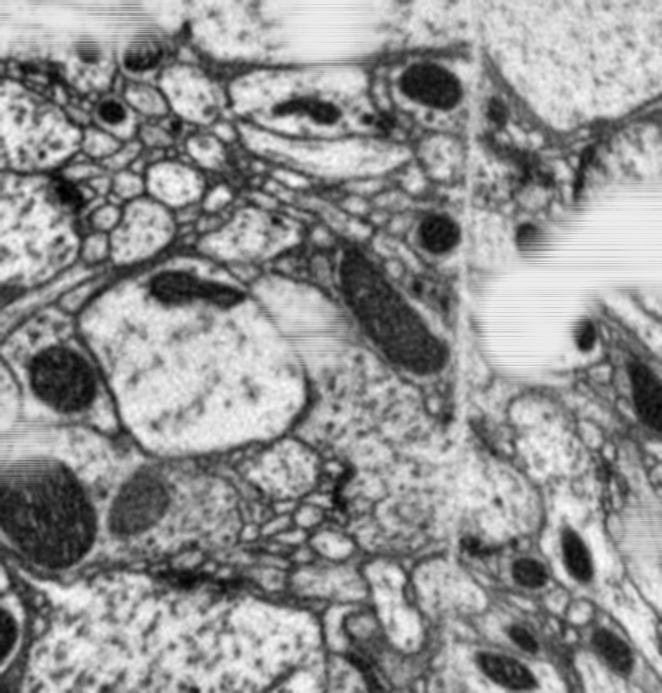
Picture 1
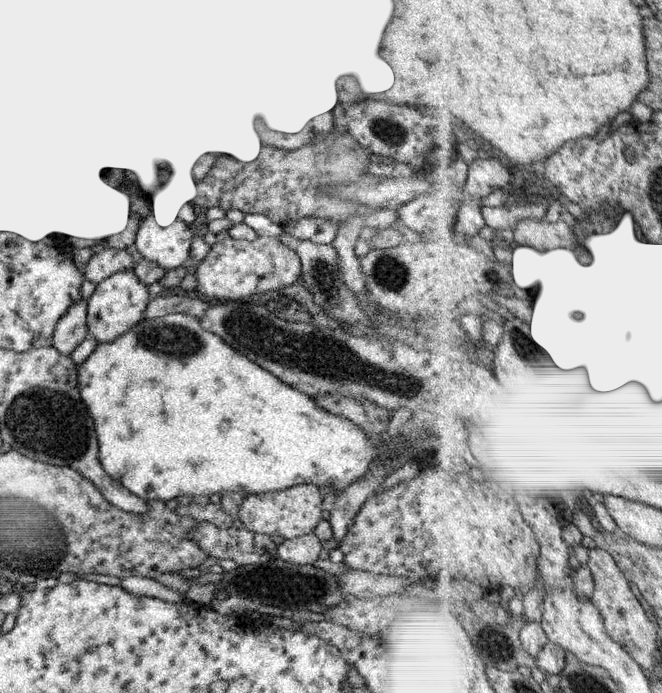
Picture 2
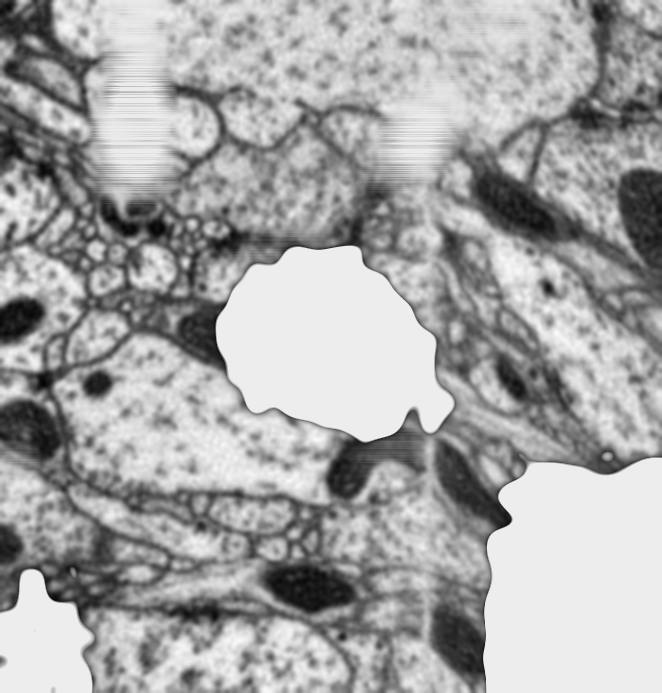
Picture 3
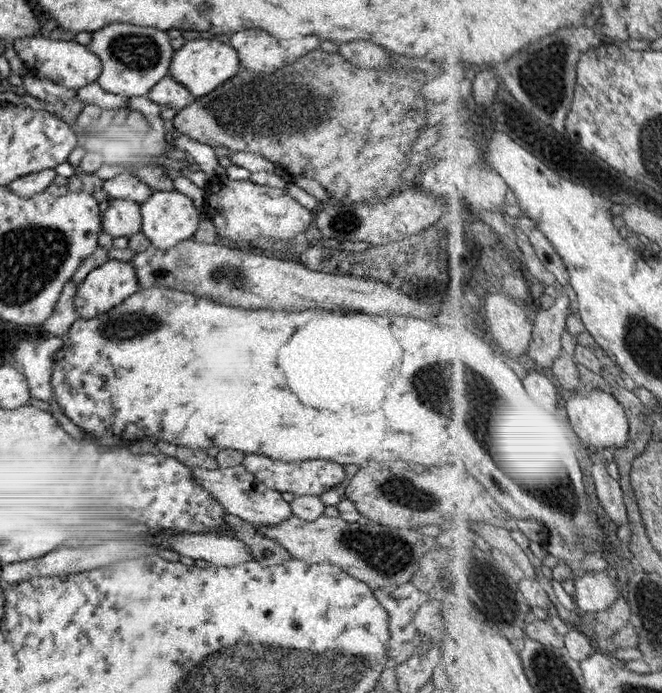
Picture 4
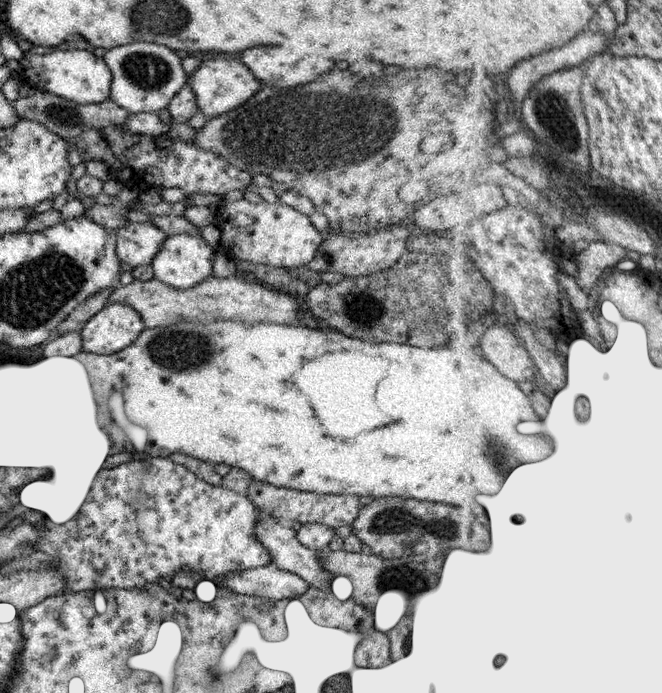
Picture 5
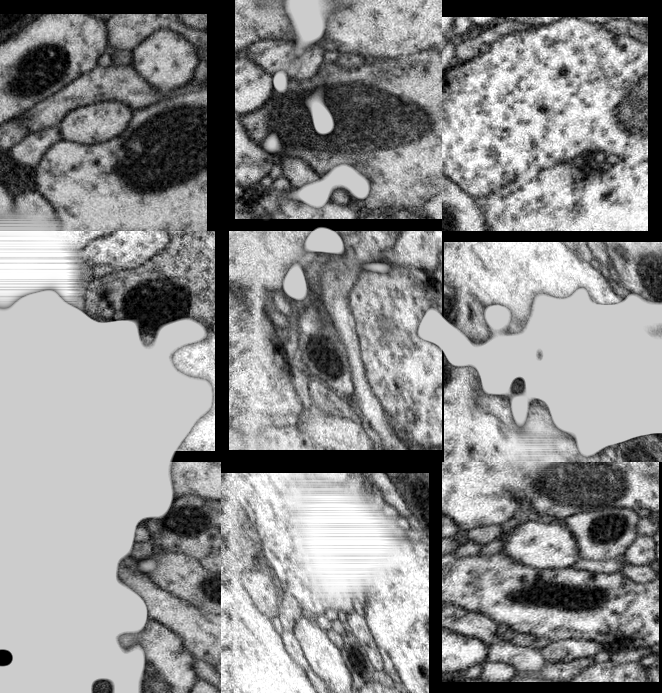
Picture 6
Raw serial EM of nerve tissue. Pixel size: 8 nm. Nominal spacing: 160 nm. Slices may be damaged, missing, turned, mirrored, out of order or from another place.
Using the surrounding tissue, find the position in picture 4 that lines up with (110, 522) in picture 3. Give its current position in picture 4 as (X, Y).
(142, 466)

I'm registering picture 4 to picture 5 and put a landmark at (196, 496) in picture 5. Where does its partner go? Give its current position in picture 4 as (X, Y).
(188, 473)

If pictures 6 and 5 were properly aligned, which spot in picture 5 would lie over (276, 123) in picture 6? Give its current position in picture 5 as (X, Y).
(268, 134)

